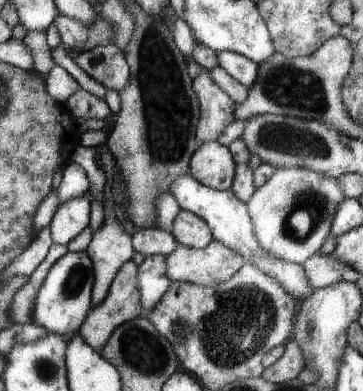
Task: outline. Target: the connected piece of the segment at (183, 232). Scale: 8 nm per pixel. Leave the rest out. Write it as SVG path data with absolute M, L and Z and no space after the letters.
M185 209L180 210L170 233L178 243L196 249L211 245L215 239L211 227L205 220Z

